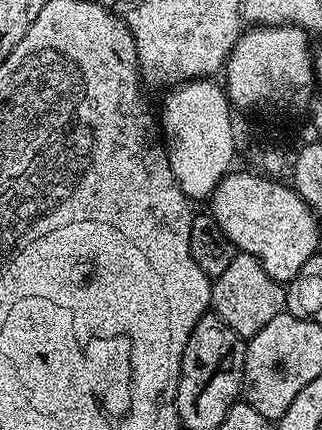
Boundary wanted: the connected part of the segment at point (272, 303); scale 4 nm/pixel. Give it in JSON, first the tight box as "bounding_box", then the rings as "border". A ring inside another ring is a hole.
{"bounding_box":[210,253,286,340],"border":[[[236,253],[224,269],[224,273],[213,276],[210,284],[210,305],[213,314],[217,315],[242,339],[249,340],[272,317],[283,314],[286,311],[286,287],[281,283],[272,281],[268,273],[264,273],[264,265],[256,257],[245,253]]]}

